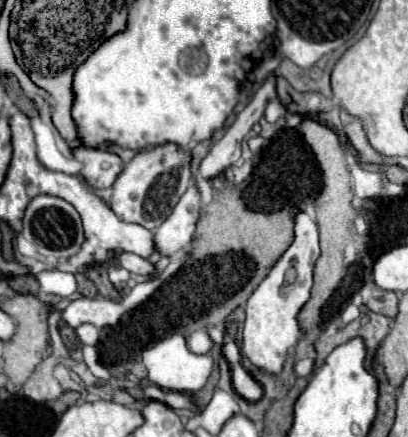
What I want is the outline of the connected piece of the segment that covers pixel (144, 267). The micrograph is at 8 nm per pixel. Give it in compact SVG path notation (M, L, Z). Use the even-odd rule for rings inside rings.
M122 253L118 259L120 259L120 265L122 265L124 269L128 269L130 273L136 273L136 275L142 275L142 277L144 277L144 275L148 275L148 273L154 271L154 265L148 263L146 259L138 257L138 255Z

